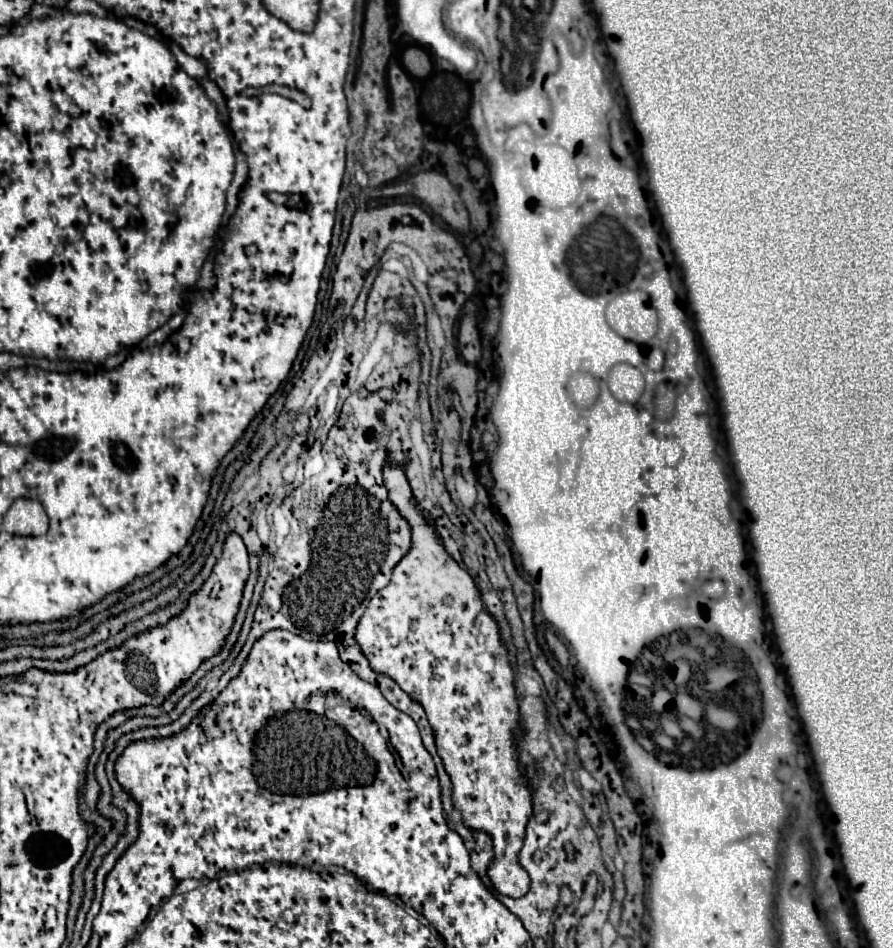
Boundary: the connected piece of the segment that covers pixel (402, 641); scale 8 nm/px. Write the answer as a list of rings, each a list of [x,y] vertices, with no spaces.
[[[386,464],[384,484],[388,488],[390,502],[412,526],[412,548],[394,568],[390,584],[370,600],[358,624],[356,640],[376,672],[396,680],[406,694],[424,706],[436,734],[438,754],[454,784],[452,794],[456,810],[462,814],[466,826],[472,830],[484,830],[492,838],[494,859],[487,871],[489,879],[500,894],[520,898],[530,890],[530,878],[519,865],[518,854],[524,842],[528,818],[532,814],[532,792],[524,784],[518,764],[518,750],[514,744],[514,728],[520,722],[520,712],[508,652],[500,640],[496,620],[482,606],[474,580],[448,556],[434,534],[432,522],[418,512],[404,472],[392,464]]]

